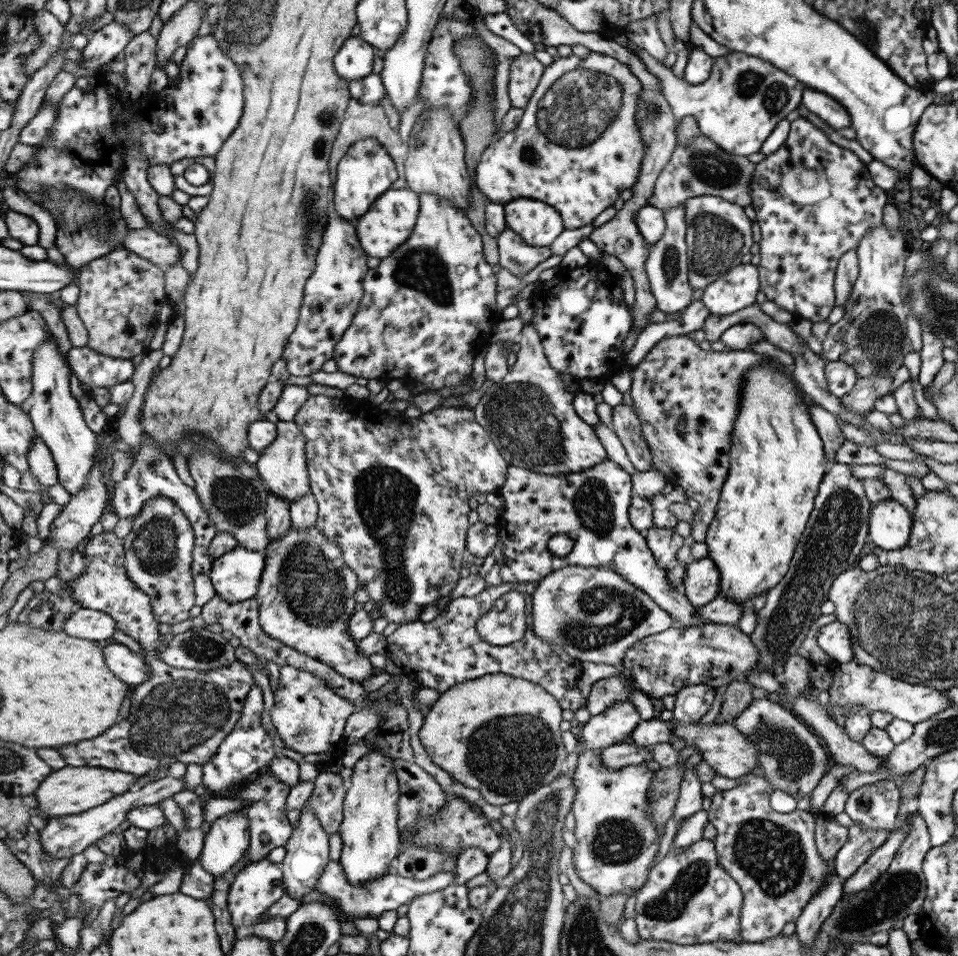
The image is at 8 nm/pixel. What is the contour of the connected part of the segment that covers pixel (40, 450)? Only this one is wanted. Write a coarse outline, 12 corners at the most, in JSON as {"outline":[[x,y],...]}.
{"outline":[[38,436],[28,454],[41,487],[57,486],[59,471],[52,450]]}

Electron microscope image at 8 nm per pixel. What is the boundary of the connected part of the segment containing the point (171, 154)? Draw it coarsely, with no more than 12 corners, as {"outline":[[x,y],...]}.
{"outline":[[213,32],[194,38],[177,86],[143,132],[151,165],[216,157],[246,98]]}

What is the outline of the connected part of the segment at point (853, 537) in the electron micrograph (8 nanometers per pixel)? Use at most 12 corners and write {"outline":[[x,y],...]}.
{"outline":[[828,465],[787,572],[765,592],[740,678],[780,691],[832,580],[869,546],[871,504]]}

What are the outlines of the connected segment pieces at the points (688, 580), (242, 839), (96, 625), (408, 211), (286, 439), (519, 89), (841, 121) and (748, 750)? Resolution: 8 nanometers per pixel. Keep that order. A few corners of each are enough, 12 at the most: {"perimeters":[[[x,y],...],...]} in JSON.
{"perimeters":[[[709,557],[686,564],[682,593],[695,607],[710,603],[720,587]],[[243,811],[215,819],[198,860],[227,874],[250,850]],[[83,606],[64,626],[69,636],[107,640],[117,629],[111,615]],[[380,194],[356,224],[369,257],[381,260],[412,234],[419,198]],[[279,420],[255,464],[291,504],[312,491],[302,426]],[[521,52],[509,65],[510,106],[522,109],[544,66]],[[804,87],[800,104],[838,131],[850,126],[843,106]],[[675,723],[671,743],[695,748],[715,775],[757,767],[757,745],[731,724]]]}

